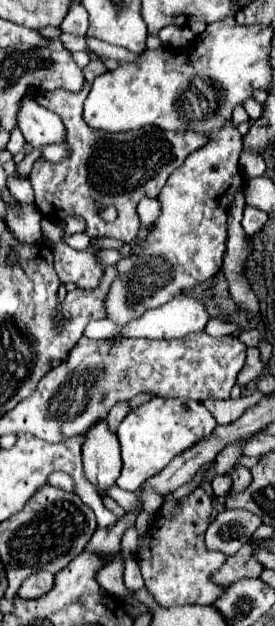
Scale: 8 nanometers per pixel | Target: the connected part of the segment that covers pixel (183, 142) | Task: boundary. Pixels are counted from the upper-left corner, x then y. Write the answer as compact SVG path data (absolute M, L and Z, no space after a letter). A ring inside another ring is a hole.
M92 59L84 67L84 85L76 92L64 88L52 93L42 93L38 97L44 107L58 113L66 127L66 145L70 155L60 163L50 163L46 159L38 159L32 167L30 181L36 195L36 207L42 217L52 223L62 223L70 215L80 215L86 219L86 235L90 237L114 237L130 243L138 237L140 217L136 213L136 205L142 197L160 195L168 177L174 169L178 169L186 155L196 147L206 143L206 137L194 131L166 131L160 127L150 127L150 131L126 131L126 133L106 133L92 129L82 117L82 103L88 97L92 81L98 75L106 73L106 65L100 59ZM98 205L114 205L118 209L118 219L114 223L106 223L96 215Z

